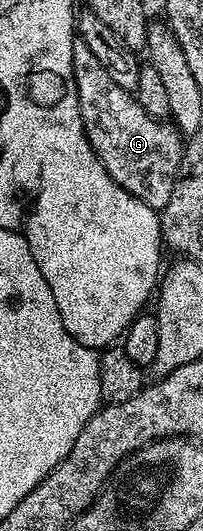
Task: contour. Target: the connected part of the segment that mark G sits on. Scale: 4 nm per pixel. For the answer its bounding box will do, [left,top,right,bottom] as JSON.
[72,39,183,211]

